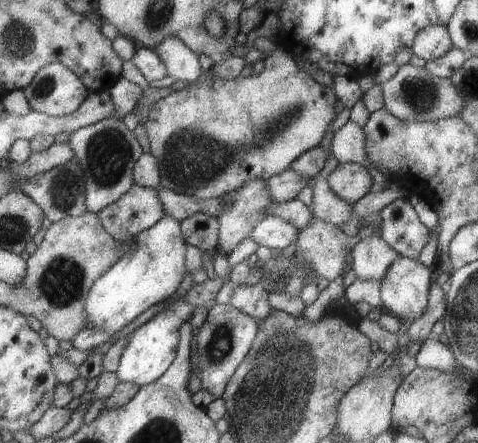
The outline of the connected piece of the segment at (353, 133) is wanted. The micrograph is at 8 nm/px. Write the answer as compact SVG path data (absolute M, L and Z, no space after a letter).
M348 120L334 132L328 153L339 163L354 162L362 165L372 177L372 189L383 189L389 181L385 181L382 173L366 159L364 143L366 143L364 129Z

